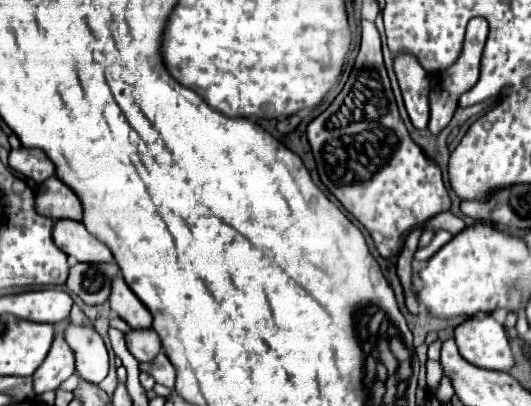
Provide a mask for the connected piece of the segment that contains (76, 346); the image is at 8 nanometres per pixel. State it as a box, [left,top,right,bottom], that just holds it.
[66,326,109,384]

